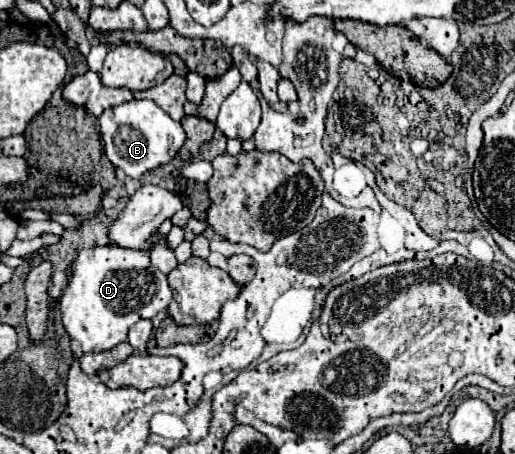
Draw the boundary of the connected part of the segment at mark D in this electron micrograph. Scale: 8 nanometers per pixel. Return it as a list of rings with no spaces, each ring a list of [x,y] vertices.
[[[102,245],[102,247],[90,247],[78,251],[72,277],[58,303],[68,335],[82,345],[84,353],[88,353],[88,351],[106,351],[126,341],[126,333],[136,321],[152,319],[158,311],[168,307],[170,299],[172,299],[172,291],[168,287],[166,275],[150,263],[146,249],[134,251],[118,245]]]

